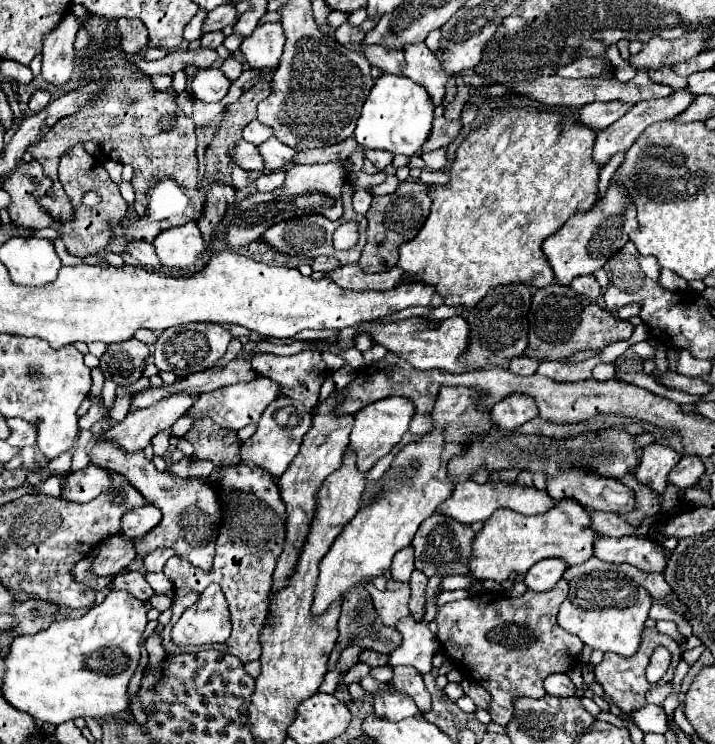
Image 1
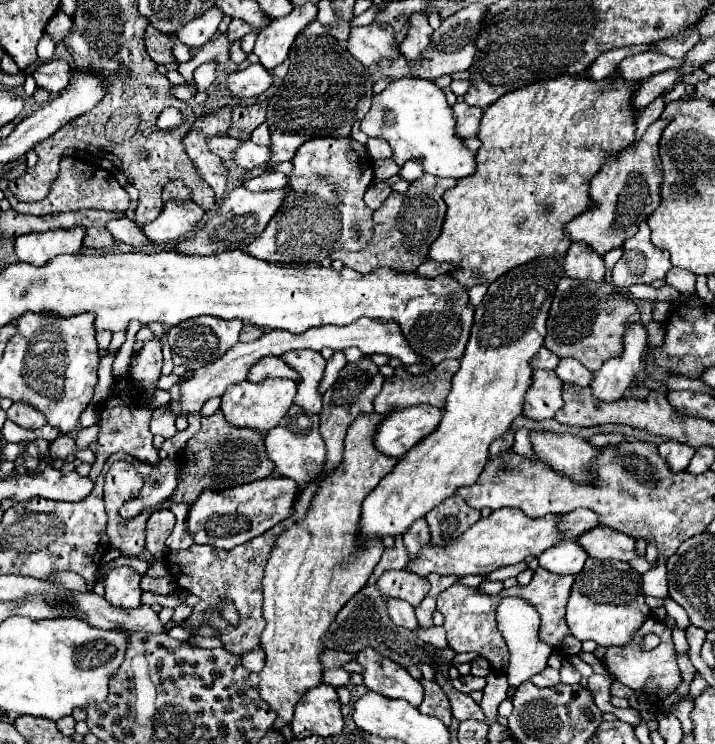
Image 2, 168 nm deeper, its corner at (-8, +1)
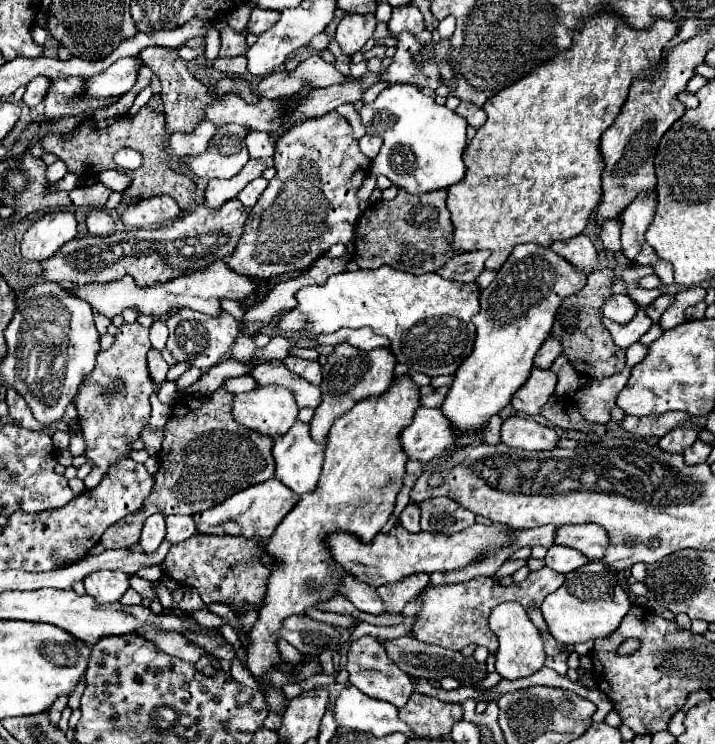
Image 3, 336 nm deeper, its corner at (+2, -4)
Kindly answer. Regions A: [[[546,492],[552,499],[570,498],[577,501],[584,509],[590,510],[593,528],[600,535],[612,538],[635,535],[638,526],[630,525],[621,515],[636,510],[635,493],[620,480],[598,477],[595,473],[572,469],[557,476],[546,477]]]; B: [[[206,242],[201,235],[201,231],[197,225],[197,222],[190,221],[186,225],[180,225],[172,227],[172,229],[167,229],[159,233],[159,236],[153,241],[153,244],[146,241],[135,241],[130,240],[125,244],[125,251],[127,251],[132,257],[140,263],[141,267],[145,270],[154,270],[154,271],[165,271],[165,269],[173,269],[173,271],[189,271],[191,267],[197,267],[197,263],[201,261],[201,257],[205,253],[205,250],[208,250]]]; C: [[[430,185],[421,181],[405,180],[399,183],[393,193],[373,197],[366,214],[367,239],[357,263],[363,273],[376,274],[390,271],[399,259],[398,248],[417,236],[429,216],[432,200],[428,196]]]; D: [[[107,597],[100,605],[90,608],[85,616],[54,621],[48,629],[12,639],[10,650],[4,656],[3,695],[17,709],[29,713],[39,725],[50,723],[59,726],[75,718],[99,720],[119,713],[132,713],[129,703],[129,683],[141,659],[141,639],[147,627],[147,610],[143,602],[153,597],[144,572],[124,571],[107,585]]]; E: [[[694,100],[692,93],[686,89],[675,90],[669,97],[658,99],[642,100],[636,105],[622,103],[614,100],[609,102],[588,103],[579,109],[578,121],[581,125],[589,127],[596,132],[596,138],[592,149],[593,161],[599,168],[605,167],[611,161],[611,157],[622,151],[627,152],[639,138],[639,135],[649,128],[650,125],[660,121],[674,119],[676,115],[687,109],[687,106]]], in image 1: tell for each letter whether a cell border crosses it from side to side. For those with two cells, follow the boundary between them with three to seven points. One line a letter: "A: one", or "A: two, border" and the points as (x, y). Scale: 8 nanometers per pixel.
A: two, border (591, 513), (593, 511), (615, 512), (620, 516)
B: two, border (153, 244), (155, 254), (165, 268)
C: one
D: two, border (108, 592), (111, 589), (122, 589), (142, 602)
E: two, border (632, 108), (608, 126), (596, 132)

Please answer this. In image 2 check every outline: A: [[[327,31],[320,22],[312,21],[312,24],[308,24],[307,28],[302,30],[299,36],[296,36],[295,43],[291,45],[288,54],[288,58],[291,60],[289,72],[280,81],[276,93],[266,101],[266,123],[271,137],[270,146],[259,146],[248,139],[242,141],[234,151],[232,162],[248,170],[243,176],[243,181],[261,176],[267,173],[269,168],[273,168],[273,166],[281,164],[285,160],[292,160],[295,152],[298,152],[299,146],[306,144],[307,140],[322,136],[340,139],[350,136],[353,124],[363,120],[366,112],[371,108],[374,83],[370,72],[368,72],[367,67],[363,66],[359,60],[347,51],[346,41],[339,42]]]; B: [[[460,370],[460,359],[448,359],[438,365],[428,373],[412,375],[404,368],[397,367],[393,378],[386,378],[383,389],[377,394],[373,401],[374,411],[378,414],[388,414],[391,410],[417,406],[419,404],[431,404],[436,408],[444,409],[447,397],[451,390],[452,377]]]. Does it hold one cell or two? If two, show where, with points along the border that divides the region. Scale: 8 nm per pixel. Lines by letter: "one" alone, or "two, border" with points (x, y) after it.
A: two, border (270, 146), (270, 157), (266, 163), (248, 170)
B: one

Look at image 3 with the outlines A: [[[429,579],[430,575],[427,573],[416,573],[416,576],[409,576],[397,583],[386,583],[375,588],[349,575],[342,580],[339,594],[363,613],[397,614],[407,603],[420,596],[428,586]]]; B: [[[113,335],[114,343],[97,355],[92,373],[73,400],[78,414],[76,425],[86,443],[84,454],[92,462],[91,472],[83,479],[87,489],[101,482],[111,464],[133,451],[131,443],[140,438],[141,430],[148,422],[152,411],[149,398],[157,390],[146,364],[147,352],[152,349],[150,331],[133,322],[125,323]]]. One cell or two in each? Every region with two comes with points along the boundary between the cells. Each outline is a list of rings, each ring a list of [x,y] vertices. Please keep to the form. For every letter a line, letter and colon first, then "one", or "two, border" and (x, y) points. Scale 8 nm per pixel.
A: two, border (376, 588), (375, 592), (384, 603), (388, 613)
B: one

